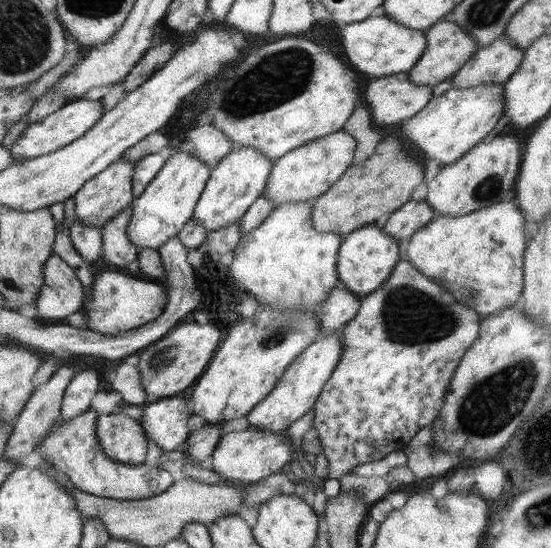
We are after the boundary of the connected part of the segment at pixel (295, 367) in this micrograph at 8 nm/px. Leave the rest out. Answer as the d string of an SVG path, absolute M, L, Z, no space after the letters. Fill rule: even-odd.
M340 330L322 333L320 339L310 344L296 360L290 364L274 389L246 414L249 425L267 429L267 431L284 431L291 423L306 415L314 407L323 385L331 376L343 350Z

